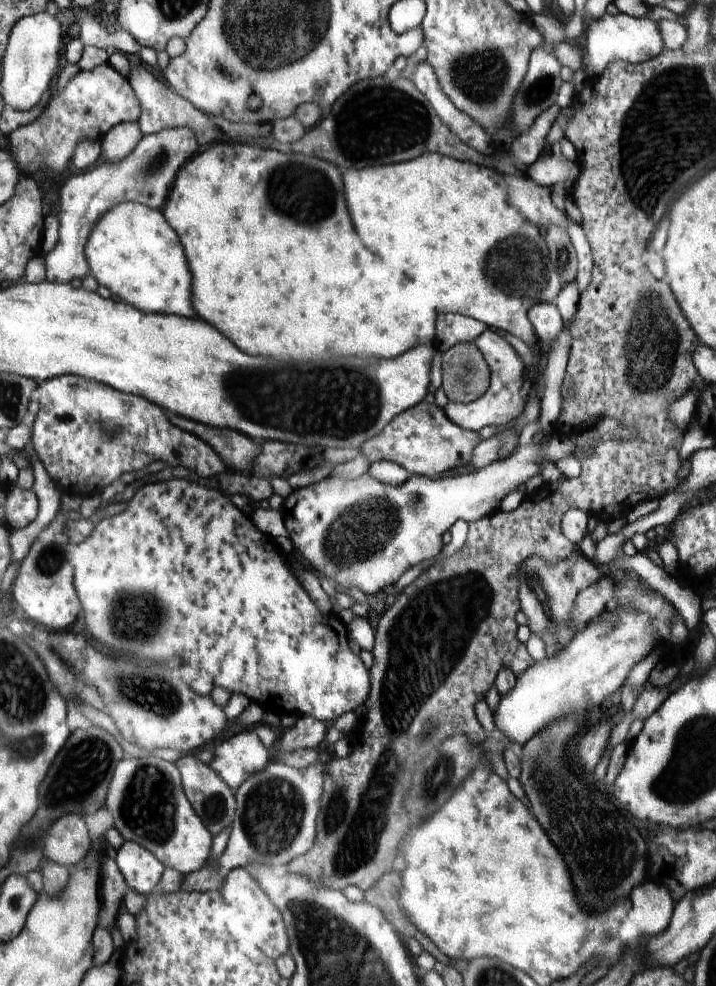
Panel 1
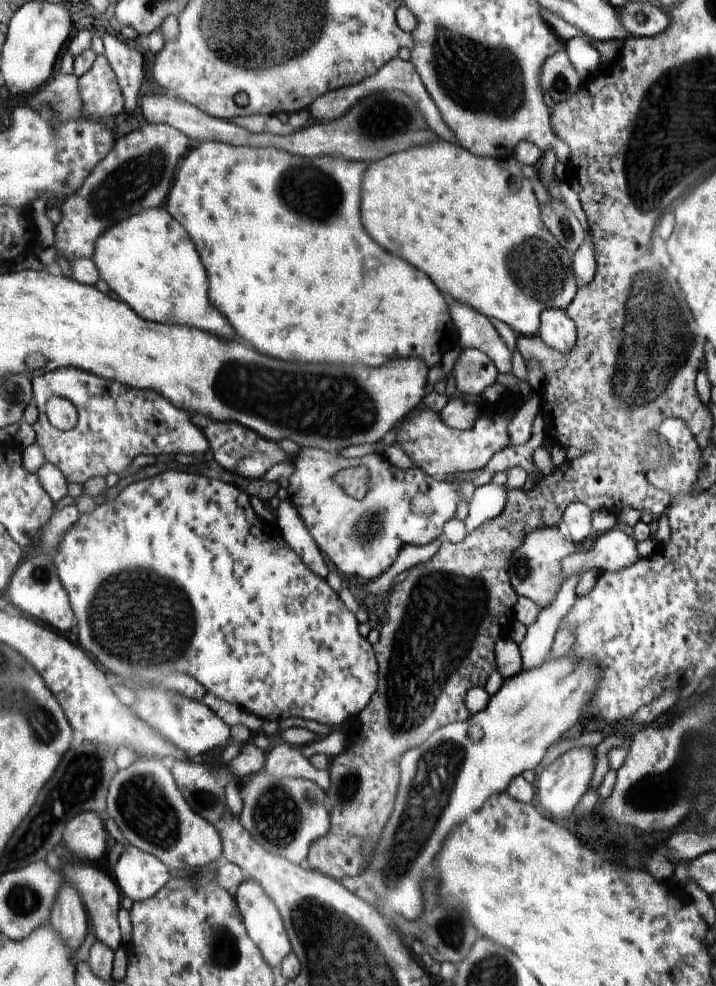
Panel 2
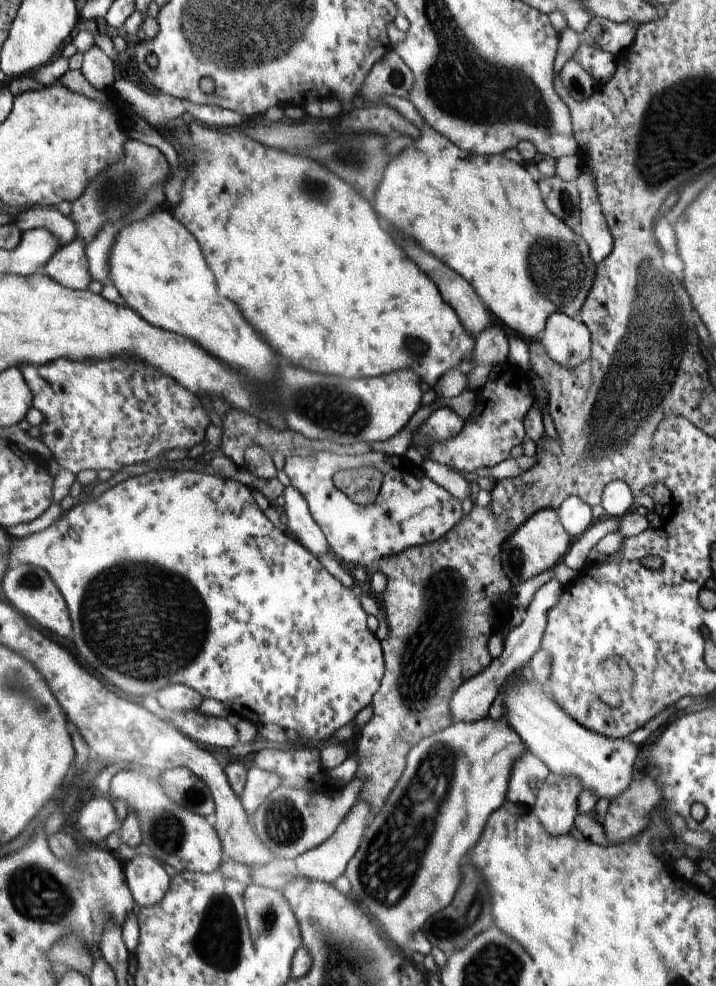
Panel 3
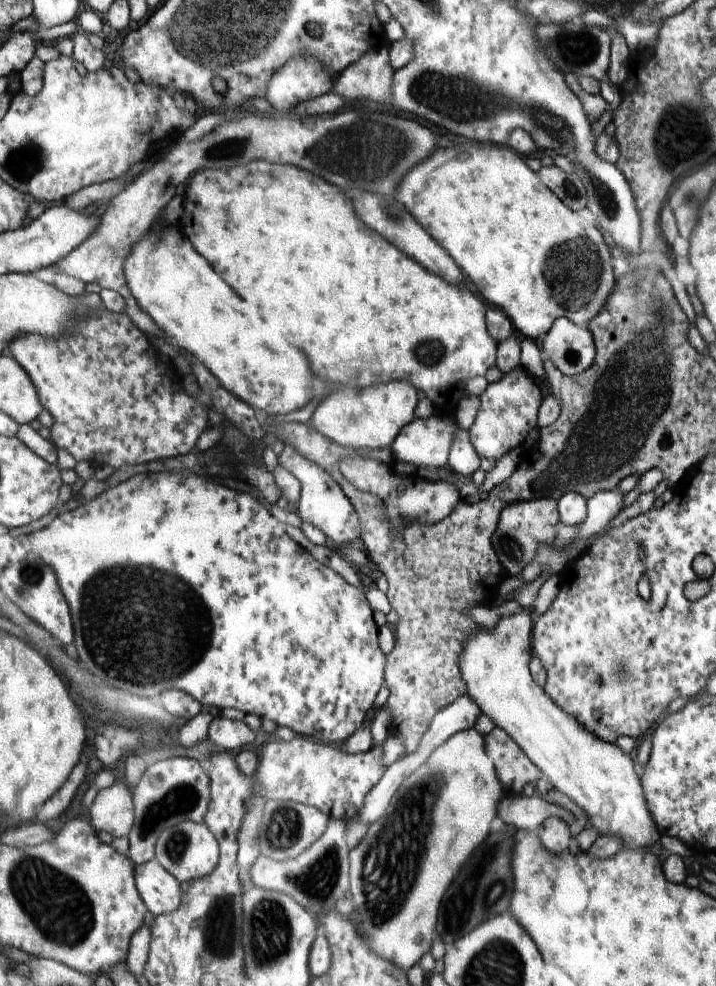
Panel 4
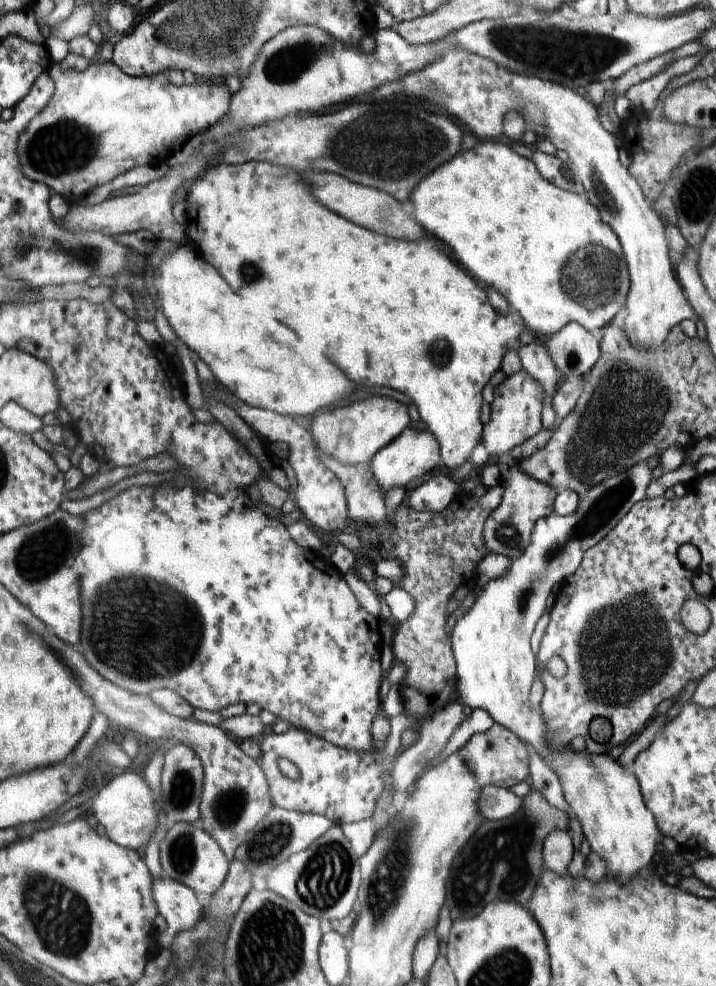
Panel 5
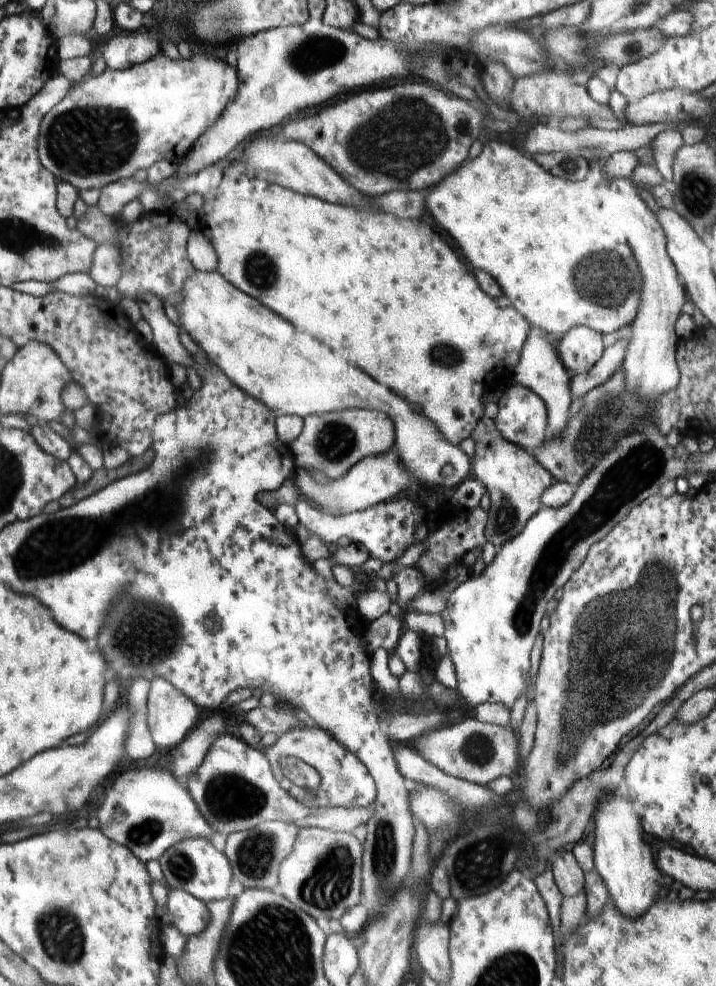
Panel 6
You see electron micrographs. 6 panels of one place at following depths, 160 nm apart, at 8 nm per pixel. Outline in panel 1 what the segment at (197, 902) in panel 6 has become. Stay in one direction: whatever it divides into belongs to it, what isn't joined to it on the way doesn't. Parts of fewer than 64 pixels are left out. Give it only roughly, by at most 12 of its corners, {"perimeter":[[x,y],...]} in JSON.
{"perimeter":[[124,841],[116,864],[130,889],[146,894],[166,866]]}

